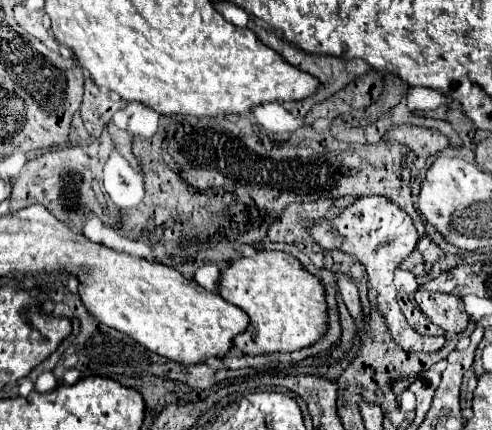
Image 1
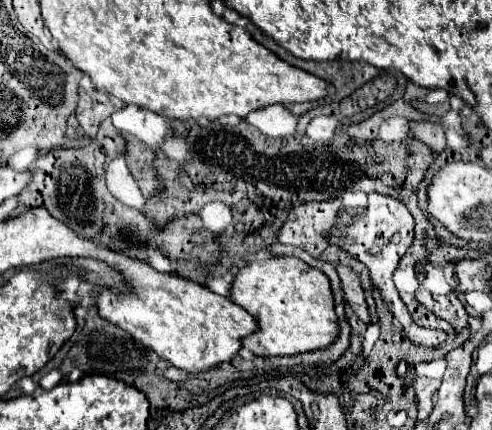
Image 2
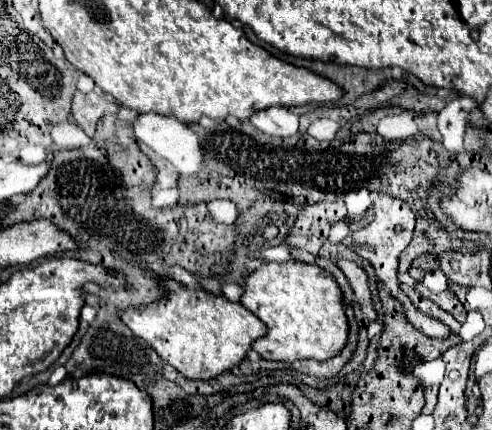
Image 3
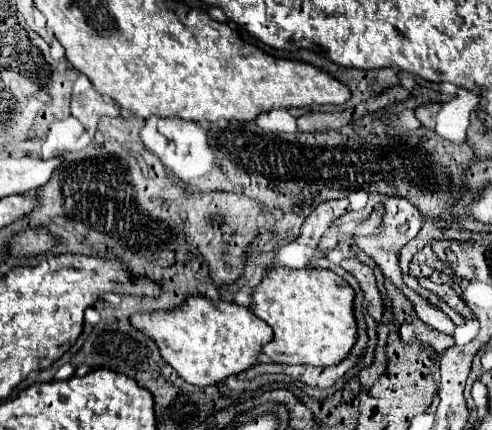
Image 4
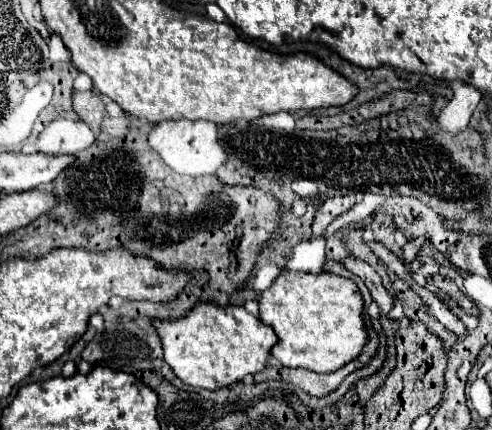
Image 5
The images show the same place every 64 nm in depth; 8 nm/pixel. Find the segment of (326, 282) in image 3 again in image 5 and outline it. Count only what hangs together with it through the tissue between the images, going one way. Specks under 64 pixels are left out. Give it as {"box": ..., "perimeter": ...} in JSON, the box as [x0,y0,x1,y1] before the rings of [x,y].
{"box":[258,270,366,372],"perimeter":[[[282,270],[280,276],[272,282],[268,290],[264,290],[258,298],[260,306],[260,320],[274,328],[278,342],[276,348],[272,348],[272,356],[282,362],[288,368],[308,368],[314,372],[334,372],[354,360],[362,346],[366,344],[366,330],[362,322],[362,296],[358,286],[342,276],[336,276],[332,272],[294,272],[294,270]]]}

